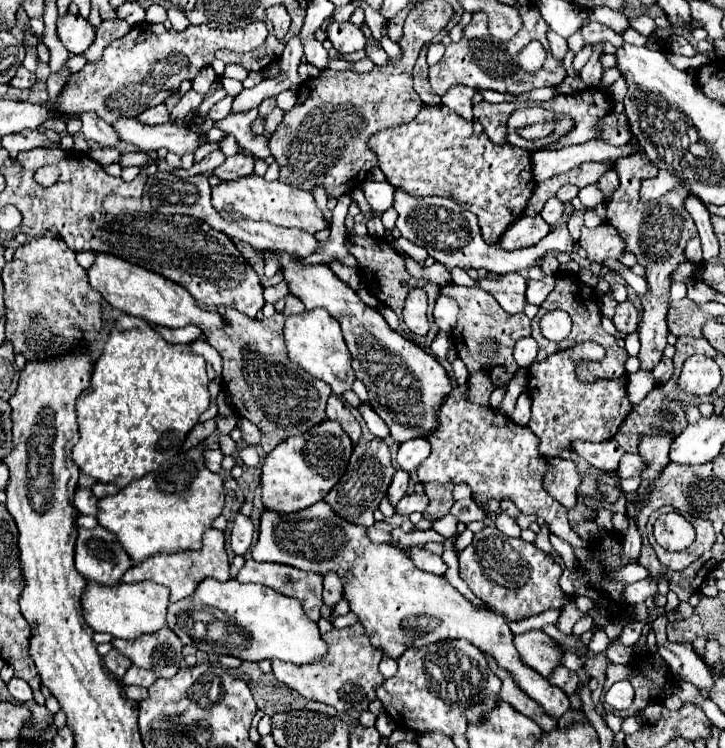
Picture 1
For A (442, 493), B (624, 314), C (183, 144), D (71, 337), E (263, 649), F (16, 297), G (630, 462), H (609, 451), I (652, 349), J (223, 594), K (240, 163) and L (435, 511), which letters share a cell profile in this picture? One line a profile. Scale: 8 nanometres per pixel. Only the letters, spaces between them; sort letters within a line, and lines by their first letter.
A L
B
C
D F
E J
G
H
I
K

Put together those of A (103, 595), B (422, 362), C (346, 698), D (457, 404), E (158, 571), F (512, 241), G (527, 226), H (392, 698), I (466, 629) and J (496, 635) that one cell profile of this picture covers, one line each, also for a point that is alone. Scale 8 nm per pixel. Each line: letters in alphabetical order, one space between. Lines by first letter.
A
B
C
D
E
F G
H
I J

